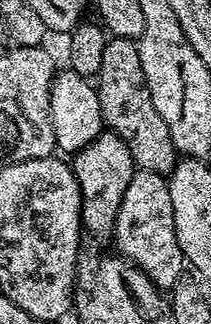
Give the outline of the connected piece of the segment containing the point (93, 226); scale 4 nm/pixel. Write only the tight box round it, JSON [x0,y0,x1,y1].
[70,132,138,242]

